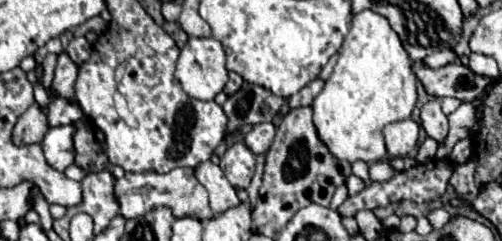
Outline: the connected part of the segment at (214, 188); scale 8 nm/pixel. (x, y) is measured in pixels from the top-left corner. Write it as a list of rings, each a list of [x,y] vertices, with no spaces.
[[[204,161],[202,165],[198,165],[194,169],[194,175],[206,187],[206,191],[210,195],[212,213],[222,213],[222,211],[230,209],[232,205],[240,203],[234,187],[228,183],[222,169],[218,165],[214,165],[212,161]]]

